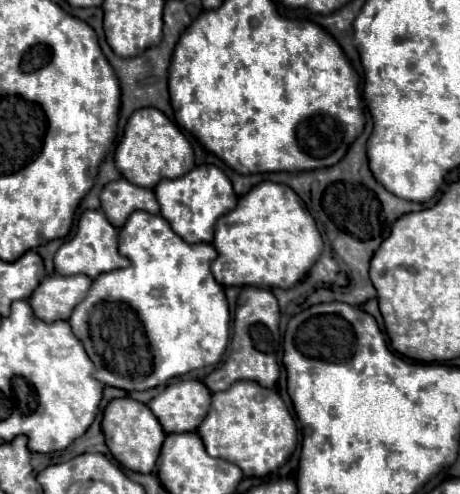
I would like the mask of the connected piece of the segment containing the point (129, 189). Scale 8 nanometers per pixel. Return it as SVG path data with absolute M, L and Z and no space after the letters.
M127 179L113 181L101 191L101 209L105 211L111 225L121 229L133 211L147 211L159 215L159 203L151 189L131 185Z

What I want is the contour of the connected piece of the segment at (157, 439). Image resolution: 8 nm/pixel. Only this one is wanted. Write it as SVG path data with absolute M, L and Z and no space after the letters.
M129 397L113 399L103 413L101 429L103 429L105 443L107 443L109 451L123 467L137 471L137 473L151 473L153 471L155 461L161 451L161 445L165 441L165 431L159 425L159 421L155 421L155 415L151 413L151 409L145 403L133 401Z

